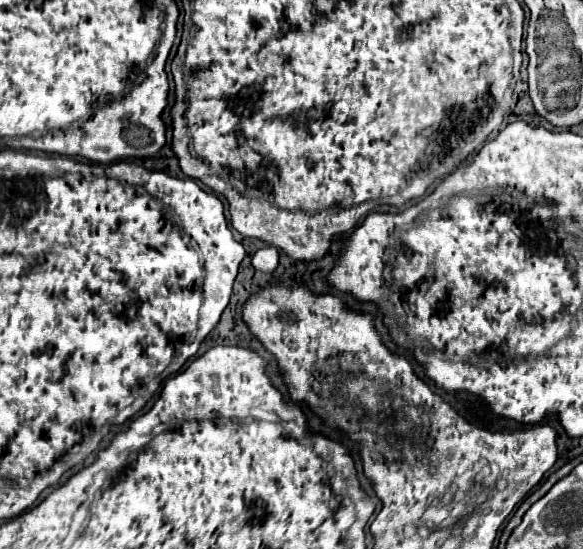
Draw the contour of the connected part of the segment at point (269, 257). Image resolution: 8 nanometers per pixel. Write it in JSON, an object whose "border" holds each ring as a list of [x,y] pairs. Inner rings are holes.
{"border":[[[264,246],[253,255],[251,259],[251,265],[257,269],[257,271],[263,271],[263,273],[273,273],[279,265],[279,253],[274,246]]]}

